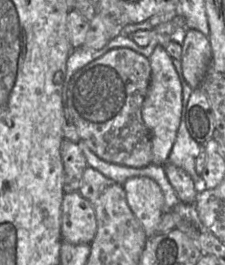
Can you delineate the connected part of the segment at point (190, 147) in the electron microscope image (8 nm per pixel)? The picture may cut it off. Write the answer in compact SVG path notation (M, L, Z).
M181 118L178 134L169 155L169 163L188 173L195 181L198 192L206 189L200 187L203 182L196 170L197 159L202 151L203 146L191 137Z

